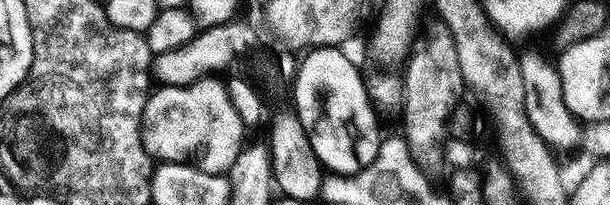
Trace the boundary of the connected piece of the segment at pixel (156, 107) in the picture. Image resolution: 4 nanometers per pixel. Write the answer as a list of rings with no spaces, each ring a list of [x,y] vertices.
[[[204,77],[190,85],[160,86],[156,89],[146,98],[141,113],[141,141],[150,158],[163,163],[192,161],[196,168],[202,170],[205,168],[205,157],[217,157],[217,161],[221,161],[221,153],[225,153],[225,165],[221,165],[221,174],[218,169],[208,169],[206,173],[213,176],[226,174],[243,150],[245,126],[229,99],[224,82],[215,80],[215,77]]]

